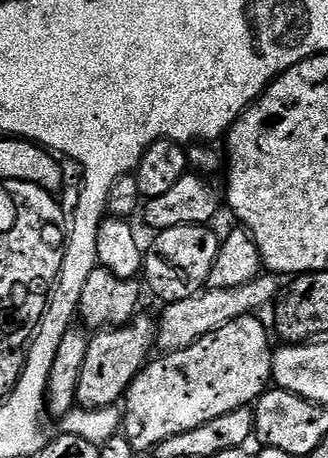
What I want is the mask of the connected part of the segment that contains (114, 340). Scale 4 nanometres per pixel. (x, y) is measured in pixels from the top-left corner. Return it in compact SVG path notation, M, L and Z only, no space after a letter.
M145 314L126 325L125 328L111 328L90 336L84 370L80 372L78 404L83 409L115 407L125 397L130 384L147 363L150 351L156 348L156 324Z

